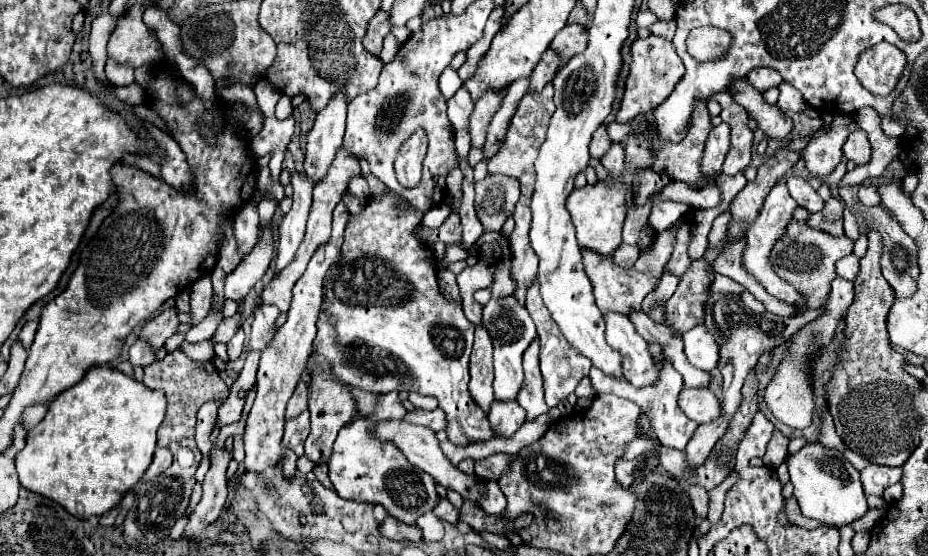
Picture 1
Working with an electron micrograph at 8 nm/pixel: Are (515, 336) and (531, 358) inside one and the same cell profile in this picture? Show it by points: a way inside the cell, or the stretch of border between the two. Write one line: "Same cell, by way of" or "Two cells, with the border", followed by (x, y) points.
Two cells, with the border (516, 401), (524, 381), (522, 358), (527, 347), (537, 336)

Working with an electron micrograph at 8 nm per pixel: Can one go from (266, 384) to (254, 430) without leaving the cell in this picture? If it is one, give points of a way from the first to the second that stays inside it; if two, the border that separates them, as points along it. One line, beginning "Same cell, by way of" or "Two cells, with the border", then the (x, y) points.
Same cell, by way of (260, 400)

